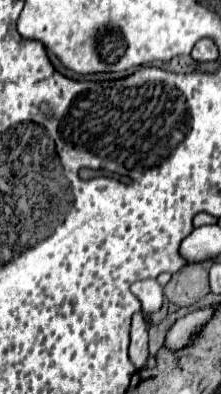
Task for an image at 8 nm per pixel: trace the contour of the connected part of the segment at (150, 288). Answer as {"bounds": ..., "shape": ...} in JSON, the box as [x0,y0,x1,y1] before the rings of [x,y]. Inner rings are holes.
{"bounds":[131,280,163,314],"shape":[[[141,280],[131,286],[131,292],[139,298],[141,310],[145,314],[153,314],[161,308],[163,304],[163,288],[159,286],[157,280]]]}

